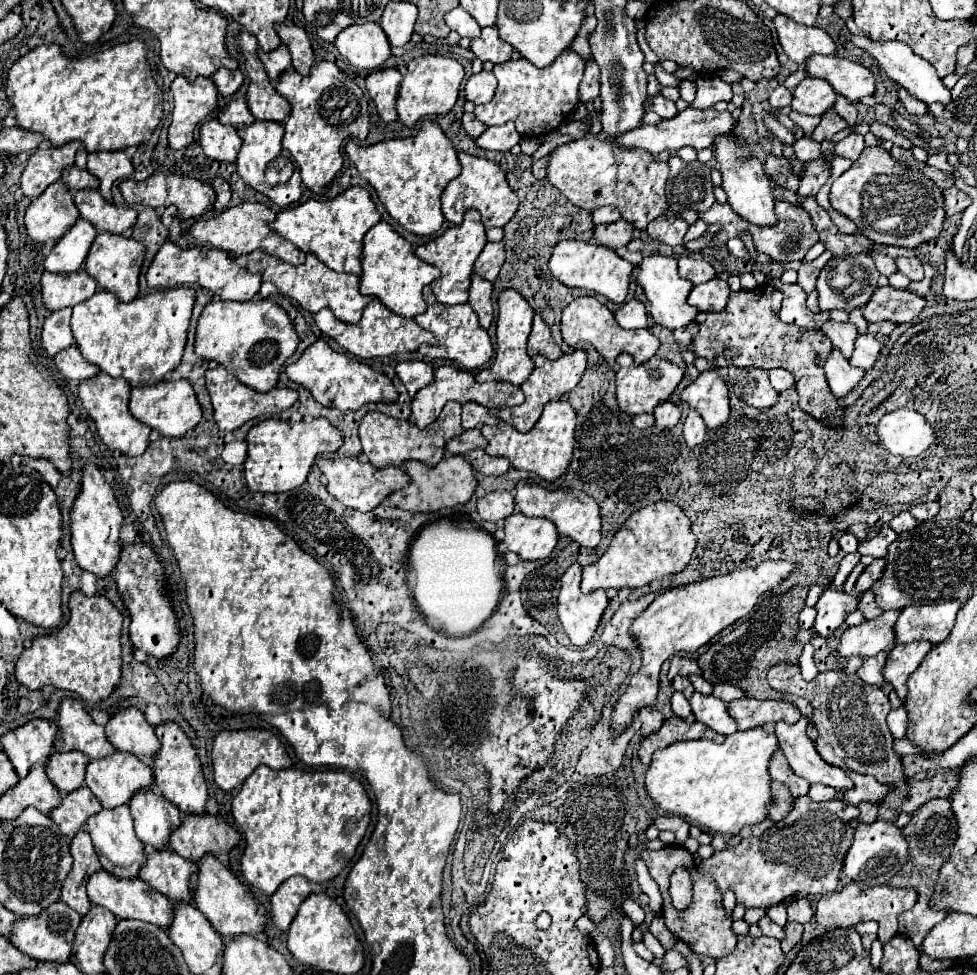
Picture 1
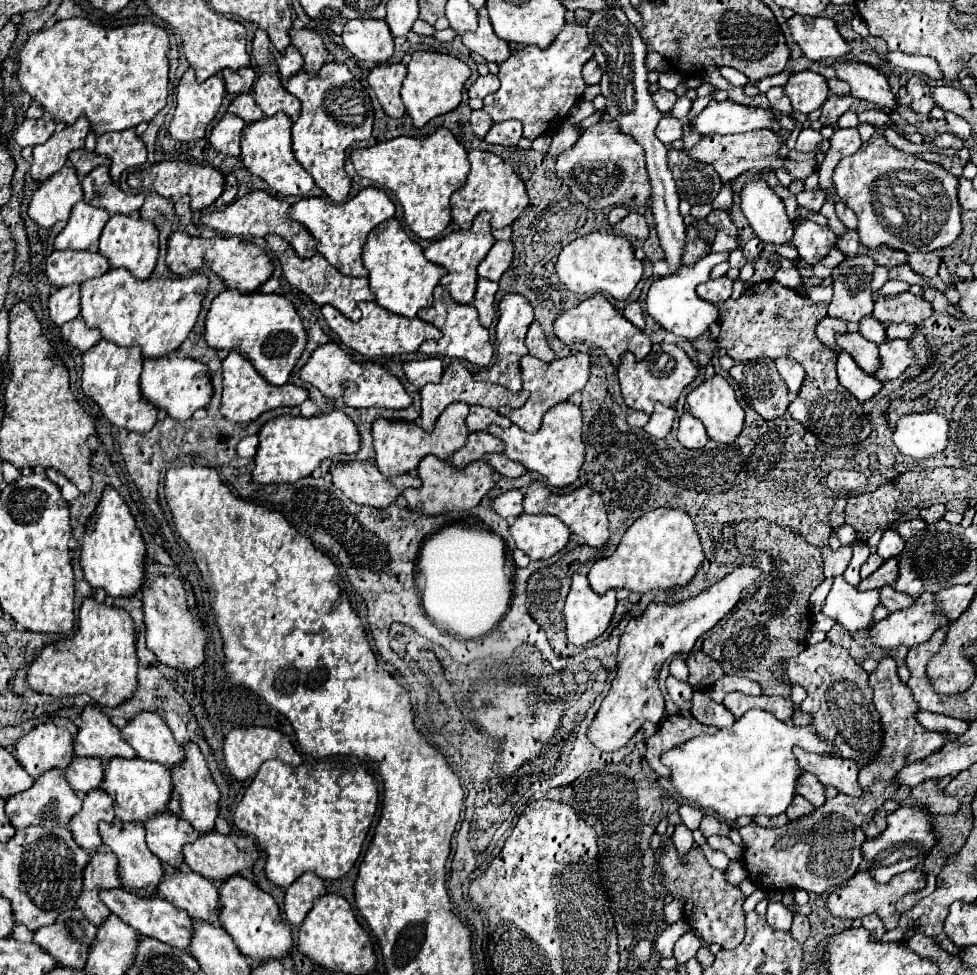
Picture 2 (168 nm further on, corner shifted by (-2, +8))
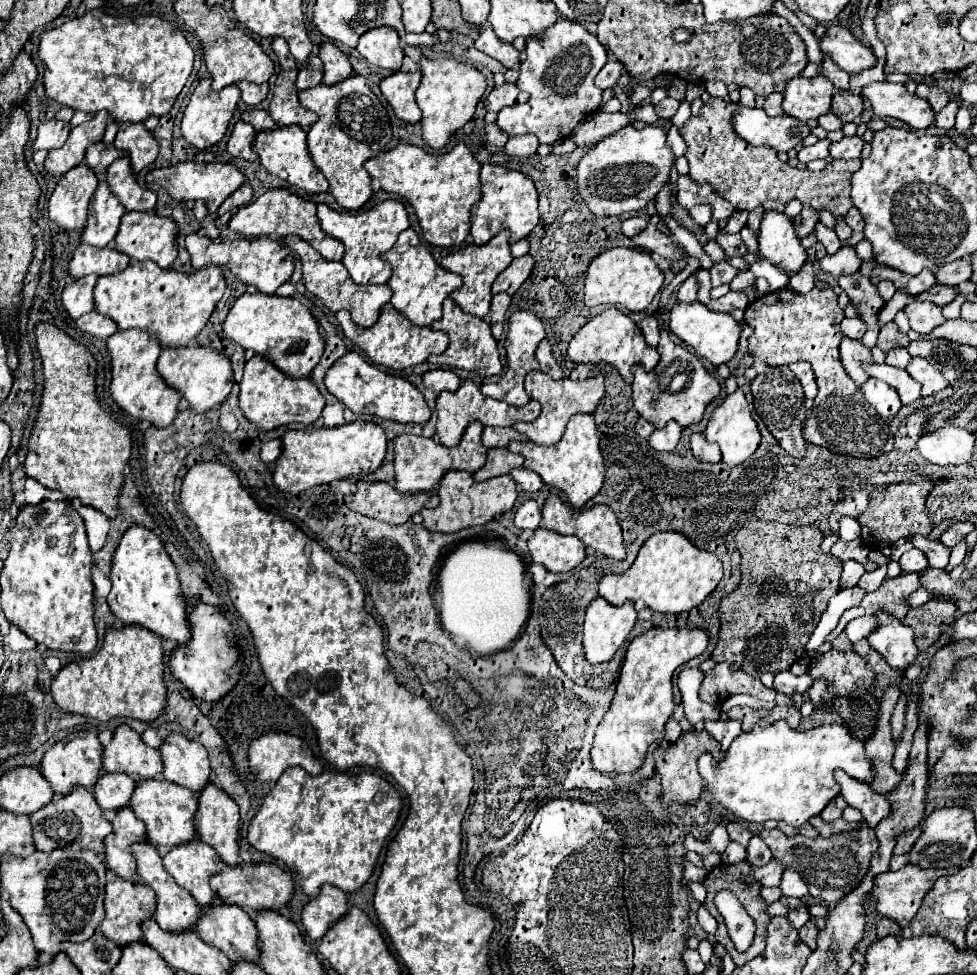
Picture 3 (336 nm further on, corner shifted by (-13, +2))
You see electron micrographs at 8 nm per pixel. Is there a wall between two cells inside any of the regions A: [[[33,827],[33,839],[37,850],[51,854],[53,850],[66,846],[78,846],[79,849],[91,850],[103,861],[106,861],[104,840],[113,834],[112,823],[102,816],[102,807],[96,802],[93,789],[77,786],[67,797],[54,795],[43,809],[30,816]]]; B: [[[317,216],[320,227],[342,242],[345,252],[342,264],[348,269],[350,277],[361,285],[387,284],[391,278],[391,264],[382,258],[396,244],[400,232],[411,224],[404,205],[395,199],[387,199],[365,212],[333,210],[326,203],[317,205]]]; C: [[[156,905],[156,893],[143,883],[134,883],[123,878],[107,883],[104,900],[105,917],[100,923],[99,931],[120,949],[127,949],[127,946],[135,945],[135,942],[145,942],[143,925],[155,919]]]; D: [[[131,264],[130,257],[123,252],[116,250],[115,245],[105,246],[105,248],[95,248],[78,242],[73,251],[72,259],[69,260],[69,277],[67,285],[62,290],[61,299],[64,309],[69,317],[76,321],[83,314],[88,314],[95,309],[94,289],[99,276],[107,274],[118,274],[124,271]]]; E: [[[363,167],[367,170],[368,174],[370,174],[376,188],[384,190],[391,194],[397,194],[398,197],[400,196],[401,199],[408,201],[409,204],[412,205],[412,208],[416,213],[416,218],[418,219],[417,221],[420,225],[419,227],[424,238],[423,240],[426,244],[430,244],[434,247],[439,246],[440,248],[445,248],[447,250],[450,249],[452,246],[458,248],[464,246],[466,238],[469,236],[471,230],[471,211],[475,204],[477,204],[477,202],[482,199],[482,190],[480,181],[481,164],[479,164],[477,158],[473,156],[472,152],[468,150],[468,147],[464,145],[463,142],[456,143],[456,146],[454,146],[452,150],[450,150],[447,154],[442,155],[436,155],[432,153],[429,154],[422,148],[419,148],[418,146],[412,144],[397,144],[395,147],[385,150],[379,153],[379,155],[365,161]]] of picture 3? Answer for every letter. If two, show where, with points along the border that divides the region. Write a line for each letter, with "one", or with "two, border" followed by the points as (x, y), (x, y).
A: one
B: one
C: one
D: two, border (99, 275), (97, 273), (90, 273), (70, 280)
E: one

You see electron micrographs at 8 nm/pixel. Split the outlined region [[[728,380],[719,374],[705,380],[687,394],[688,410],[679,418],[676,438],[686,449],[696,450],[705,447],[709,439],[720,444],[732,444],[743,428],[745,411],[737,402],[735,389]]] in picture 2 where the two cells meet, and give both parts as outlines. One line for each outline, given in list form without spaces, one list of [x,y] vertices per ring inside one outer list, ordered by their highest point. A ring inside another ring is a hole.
[[[719,374],[705,380],[687,394],[687,408],[693,416],[700,418],[710,439],[720,444],[732,444],[743,428],[745,411],[737,402],[735,389],[728,380]]]
[[[687,410],[679,418],[678,423],[676,438],[679,439],[681,446],[691,450],[705,447],[710,438],[700,418],[696,418],[696,416],[693,416],[692,412]]]

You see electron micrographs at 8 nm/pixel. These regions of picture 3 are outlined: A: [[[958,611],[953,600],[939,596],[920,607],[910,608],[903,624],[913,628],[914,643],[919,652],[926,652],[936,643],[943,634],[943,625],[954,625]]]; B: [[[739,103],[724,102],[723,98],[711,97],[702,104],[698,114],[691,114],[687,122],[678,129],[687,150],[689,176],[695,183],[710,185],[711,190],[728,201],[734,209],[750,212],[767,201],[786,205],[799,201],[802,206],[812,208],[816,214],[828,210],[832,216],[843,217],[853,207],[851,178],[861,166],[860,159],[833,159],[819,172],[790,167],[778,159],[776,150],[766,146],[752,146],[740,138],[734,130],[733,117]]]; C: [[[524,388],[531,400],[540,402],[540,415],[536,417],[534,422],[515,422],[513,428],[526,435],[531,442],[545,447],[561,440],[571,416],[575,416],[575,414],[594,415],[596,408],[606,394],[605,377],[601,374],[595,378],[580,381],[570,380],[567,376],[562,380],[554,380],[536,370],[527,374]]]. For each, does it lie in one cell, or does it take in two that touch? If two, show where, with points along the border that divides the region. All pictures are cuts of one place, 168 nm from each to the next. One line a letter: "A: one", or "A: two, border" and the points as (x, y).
A: one
B: one
C: one

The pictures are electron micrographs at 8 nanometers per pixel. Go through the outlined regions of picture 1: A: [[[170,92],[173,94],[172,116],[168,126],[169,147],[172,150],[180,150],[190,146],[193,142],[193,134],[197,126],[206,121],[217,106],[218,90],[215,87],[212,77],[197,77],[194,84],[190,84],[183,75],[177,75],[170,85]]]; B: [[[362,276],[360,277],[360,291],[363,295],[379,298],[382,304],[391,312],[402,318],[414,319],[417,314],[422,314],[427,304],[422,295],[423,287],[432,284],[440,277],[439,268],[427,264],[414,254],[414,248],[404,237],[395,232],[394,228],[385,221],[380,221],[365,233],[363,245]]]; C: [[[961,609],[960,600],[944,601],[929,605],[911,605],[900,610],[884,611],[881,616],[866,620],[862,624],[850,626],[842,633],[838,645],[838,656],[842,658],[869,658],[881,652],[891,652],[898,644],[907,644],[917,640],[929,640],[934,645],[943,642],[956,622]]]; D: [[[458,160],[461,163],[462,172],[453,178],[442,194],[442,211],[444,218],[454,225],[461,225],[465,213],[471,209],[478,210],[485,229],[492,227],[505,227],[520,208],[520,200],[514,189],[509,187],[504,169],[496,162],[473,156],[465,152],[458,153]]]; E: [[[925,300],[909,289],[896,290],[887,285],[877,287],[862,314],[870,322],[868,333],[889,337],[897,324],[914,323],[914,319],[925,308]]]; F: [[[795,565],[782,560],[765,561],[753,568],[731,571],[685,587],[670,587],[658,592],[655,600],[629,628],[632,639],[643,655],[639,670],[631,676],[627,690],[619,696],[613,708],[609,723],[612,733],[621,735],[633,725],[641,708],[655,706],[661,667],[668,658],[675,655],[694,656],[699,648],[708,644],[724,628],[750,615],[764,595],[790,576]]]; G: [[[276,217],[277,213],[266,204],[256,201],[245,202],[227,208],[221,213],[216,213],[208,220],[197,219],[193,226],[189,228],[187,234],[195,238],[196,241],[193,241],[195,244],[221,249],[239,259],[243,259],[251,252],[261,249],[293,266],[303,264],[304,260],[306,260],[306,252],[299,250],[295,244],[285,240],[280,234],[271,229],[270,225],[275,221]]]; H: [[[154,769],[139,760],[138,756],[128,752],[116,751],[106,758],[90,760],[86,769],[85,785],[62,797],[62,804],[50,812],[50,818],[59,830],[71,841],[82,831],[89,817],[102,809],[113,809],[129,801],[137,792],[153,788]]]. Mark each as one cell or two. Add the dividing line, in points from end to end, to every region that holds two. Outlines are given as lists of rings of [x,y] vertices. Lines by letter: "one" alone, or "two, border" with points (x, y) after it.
A: one
B: one
C: two, border (900, 611), (894, 623), (894, 635), (898, 643)
D: one
E: two, border (870, 323), (888, 320), (892, 321), (895, 325)
F: one
G: one
H: two, border (85, 785), (98, 800), (102, 808)

